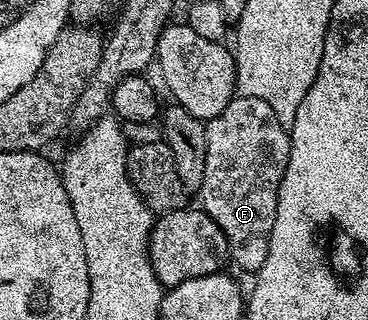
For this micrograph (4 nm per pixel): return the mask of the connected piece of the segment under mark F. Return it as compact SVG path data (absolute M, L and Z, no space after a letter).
M233 97L230 104L226 104L226 108L222 108L222 112L218 112L218 116L207 119L206 122L206 168L202 176L202 184L198 191L200 197L199 205L204 213L208 214L214 224L218 224L218 228L222 228L222 232L228 241L228 257L231 265L237 266L240 270L249 270L255 272L262 268L262 264L266 264L266 252L270 248L270 232L274 228L274 220L276 219L276 209L278 208L278 188L282 184L282 176L286 172L286 164L290 160L290 148L292 147L292 139L289 131L282 124L278 124L278 116L274 112L274 108L270 108L270 104L266 104L266 100L254 100L253 98Z

